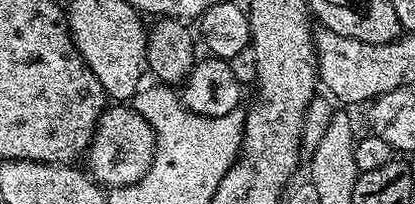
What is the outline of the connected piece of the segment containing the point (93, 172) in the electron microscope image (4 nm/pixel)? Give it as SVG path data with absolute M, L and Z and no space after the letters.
M111 105L95 127L95 136L85 152L86 170L104 188L128 187L138 181L155 160L155 134L131 105Z

